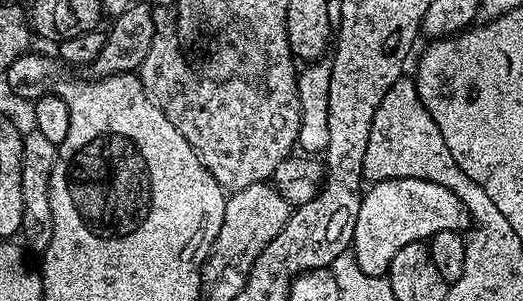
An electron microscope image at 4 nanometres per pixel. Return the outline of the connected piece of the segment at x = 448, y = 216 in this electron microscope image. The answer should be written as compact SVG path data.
M387 177L384 181L374 182L363 194L353 252L365 275L381 277L401 247L414 241L426 242L437 235L437 231L467 231L471 228L469 211L463 206L463 201L449 191L449 187L416 177Z

